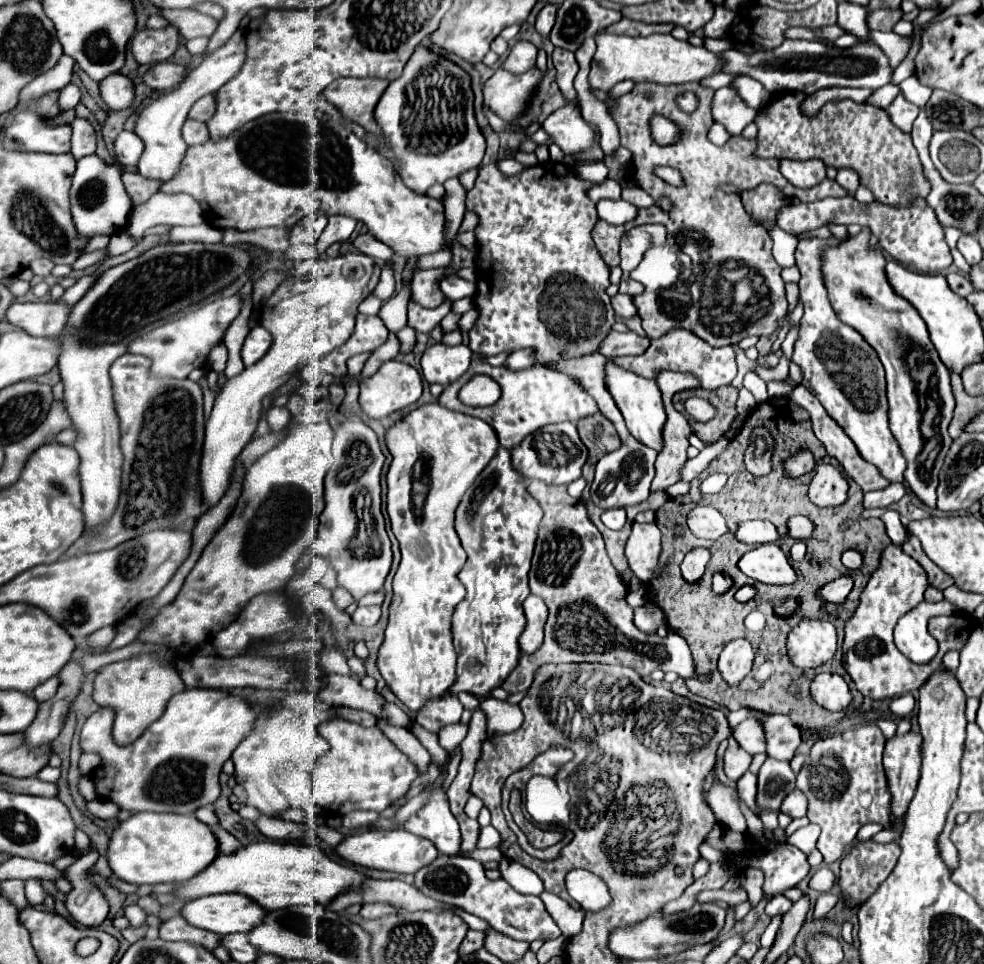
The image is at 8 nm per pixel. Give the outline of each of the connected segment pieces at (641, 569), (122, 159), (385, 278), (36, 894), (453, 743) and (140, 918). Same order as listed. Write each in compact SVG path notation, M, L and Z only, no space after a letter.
M633 523L630 537L625 547L629 568L639 580L651 580L657 574L661 532L656 523Z
M123 130L115 140L115 158L121 166L135 166L143 152L143 142L135 132Z
M385 262L385 266L383 266L383 272L381 272L381 280L379 280L379 284L375 286L375 290L373 290L373 294L377 296L377 298L381 298L381 300L389 300L391 296L393 296L393 292L395 292L395 276L393 276L393 264L391 262Z
M29 878L25 880L25 896L31 904L41 904L43 898L45 898L45 892L43 892L43 886L41 886L41 880L39 878Z
M459 721L457 724L451 724L441 729L438 734L440 745L450 753L458 746L467 735L468 726Z
M129 906L129 908L125 910L125 918L129 920L129 926L139 928L139 926L143 926L143 924L145 924L147 914L145 914L139 906Z

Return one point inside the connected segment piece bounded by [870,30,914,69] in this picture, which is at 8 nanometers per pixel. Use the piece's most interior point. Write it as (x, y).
(896, 47)

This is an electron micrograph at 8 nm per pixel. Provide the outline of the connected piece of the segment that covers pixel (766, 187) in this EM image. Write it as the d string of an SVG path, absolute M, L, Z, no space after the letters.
M759 184L755 190L745 190L741 194L741 200L757 224L763 224L767 220L775 222L775 212L781 206L791 204L791 198L787 198L781 190L771 184Z

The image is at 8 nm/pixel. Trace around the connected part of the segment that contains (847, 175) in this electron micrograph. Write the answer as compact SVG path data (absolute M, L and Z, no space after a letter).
M839 168L839 184L853 196L859 186L859 176L853 168Z

